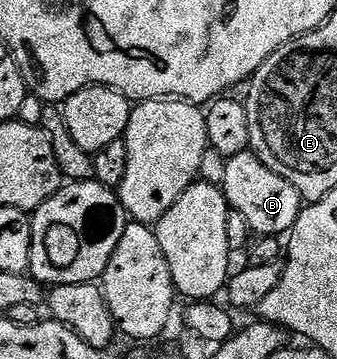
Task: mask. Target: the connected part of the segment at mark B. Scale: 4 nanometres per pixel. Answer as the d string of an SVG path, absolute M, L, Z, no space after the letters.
M250 150L227 157L221 187L230 211L241 213L256 237L286 237L297 222L299 211L305 207L305 201L298 190L285 182L281 174L273 174L273 170L269 170L269 166L265 166L265 162L261 162L261 158L257 158Z

